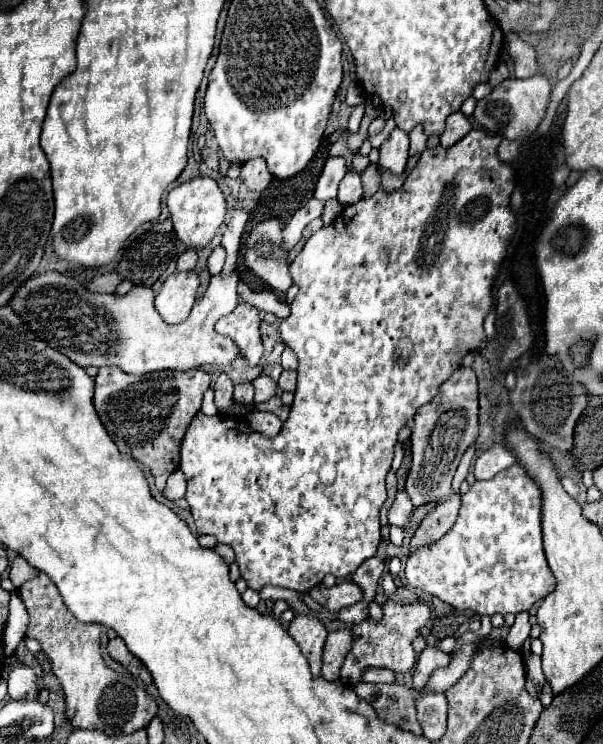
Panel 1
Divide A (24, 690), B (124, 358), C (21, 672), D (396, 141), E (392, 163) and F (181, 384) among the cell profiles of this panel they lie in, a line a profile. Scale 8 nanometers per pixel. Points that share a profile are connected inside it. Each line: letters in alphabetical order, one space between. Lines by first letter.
A C
B
D E
F

